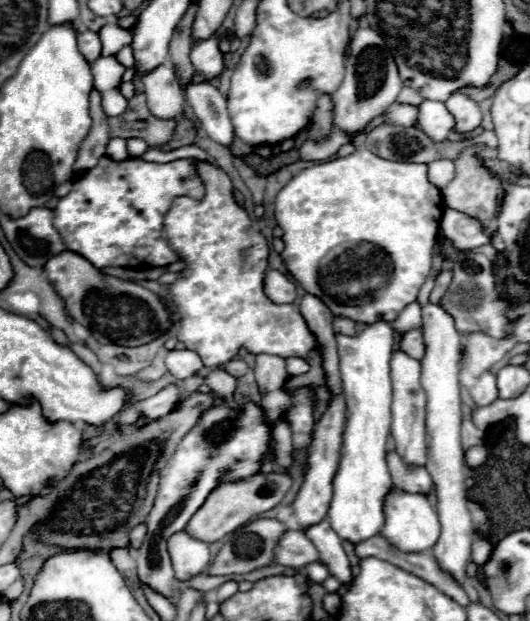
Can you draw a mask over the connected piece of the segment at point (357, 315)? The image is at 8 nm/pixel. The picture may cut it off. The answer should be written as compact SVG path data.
M360 137L360 141L354 141L354 145L356 145L356 151L348 157L340 157L336 161L326 161L326 163L314 163L314 165L302 169L278 193L276 221L284 229L282 239L286 243L286 247L282 251L282 259L290 271L290 275L304 287L304 291L316 293L316 297L322 297L318 269L320 269L322 257L330 249L334 249L346 241L354 241L354 243L372 241L374 245L380 245L392 257L392 265L396 265L396 269L392 269L392 277L388 279L388 285L384 285L384 289L380 289L378 297L368 303L350 305L346 301L346 297L342 297L338 301L338 299L334 299L334 295L324 293L324 303L328 305L328 309L332 309L334 315L344 315L358 323L372 323L372 321L376 321L376 317L380 313L384 313L384 319L392 323L392 317L396 317L396 313L400 313L400 309L404 309L404 305L416 301L420 287L424 285L426 277L430 275L432 247L438 239L444 203L442 203L440 189L428 181L424 163L386 161L386 159L370 153L364 147L364 137Z

